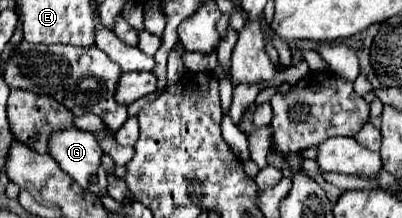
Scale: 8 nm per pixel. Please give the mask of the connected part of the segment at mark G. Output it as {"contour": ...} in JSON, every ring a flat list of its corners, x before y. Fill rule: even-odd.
{"contour":[[66,128,50,136,48,154,72,180,76,180,84,190,90,186,90,176,96,174,100,166,102,150,90,132,78,128]]}

